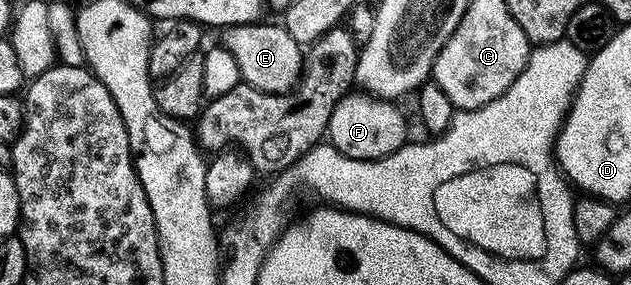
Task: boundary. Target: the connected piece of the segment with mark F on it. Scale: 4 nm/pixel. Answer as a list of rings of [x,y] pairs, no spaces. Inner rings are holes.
[[[353,91],[344,95],[342,99],[339,99],[330,115],[326,134],[328,142],[343,156],[352,157],[353,160],[377,160],[392,155],[397,149],[406,146],[407,143],[406,114],[401,113],[396,107],[398,106],[390,100],[377,99],[366,93]]]

